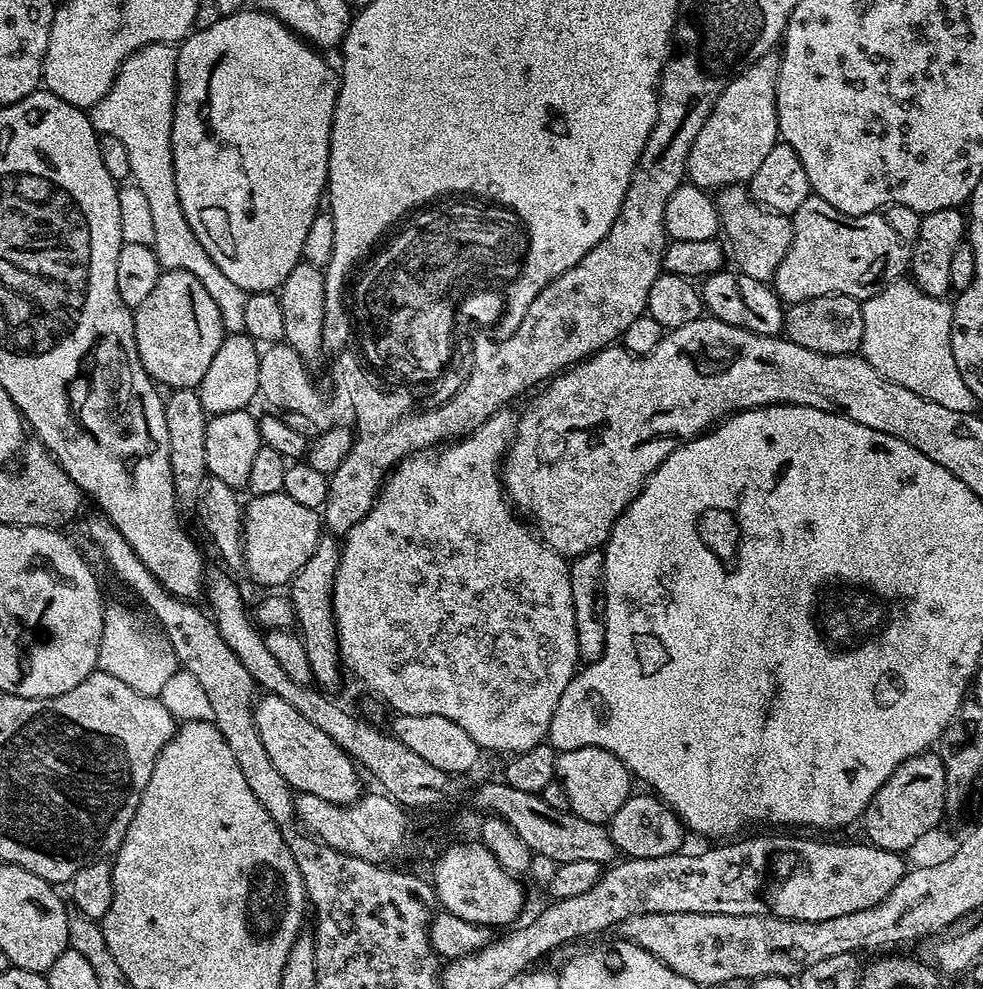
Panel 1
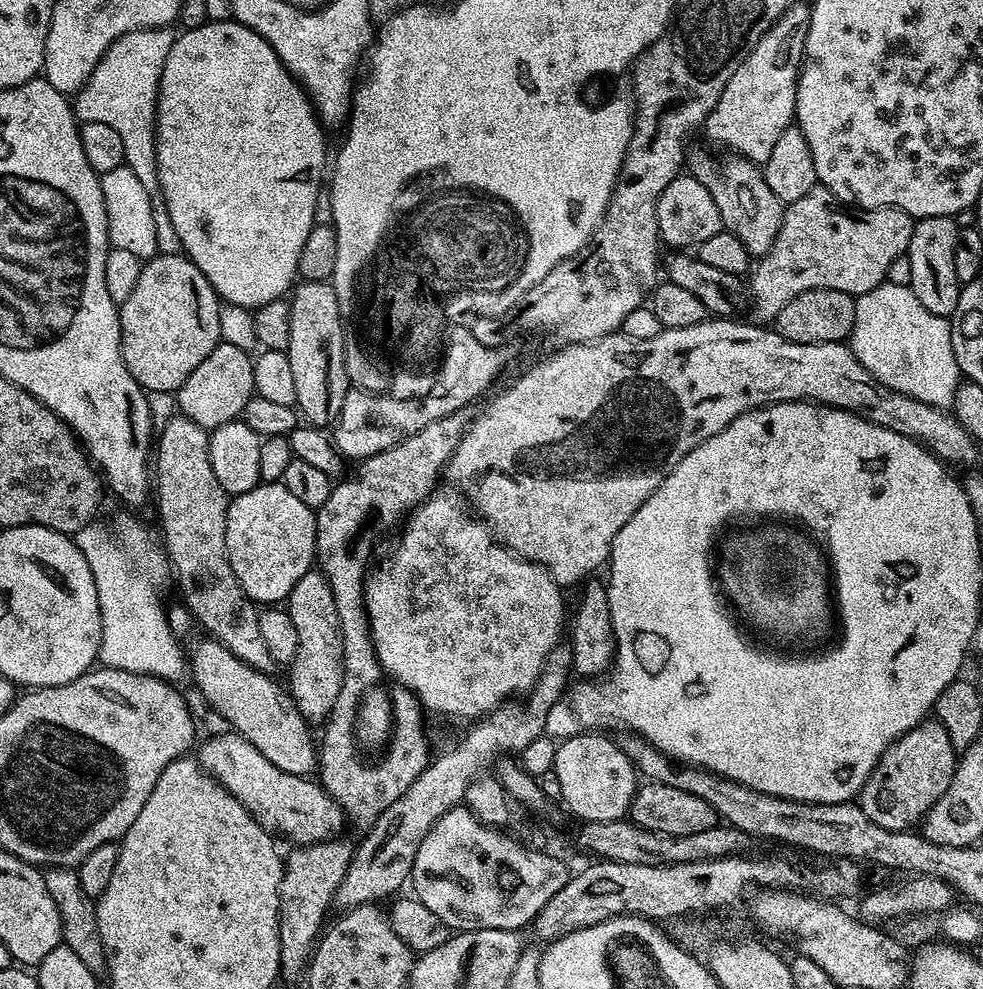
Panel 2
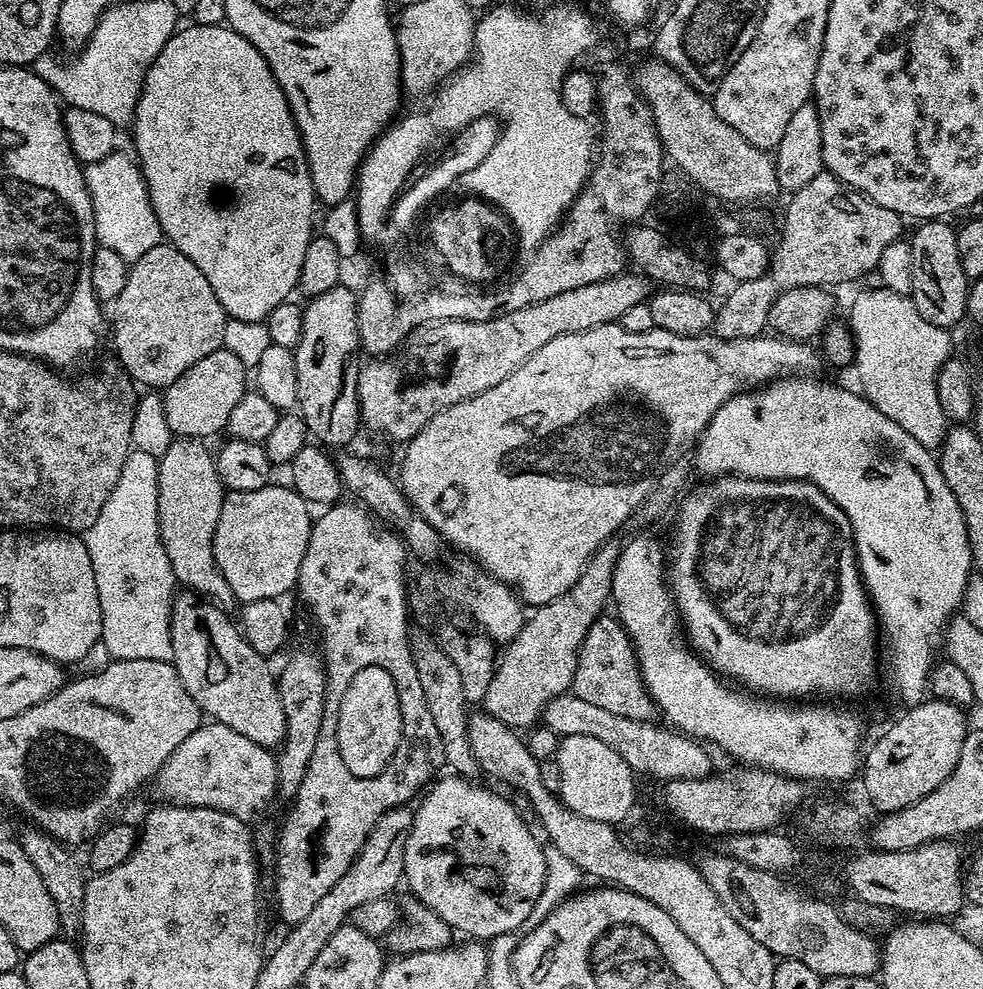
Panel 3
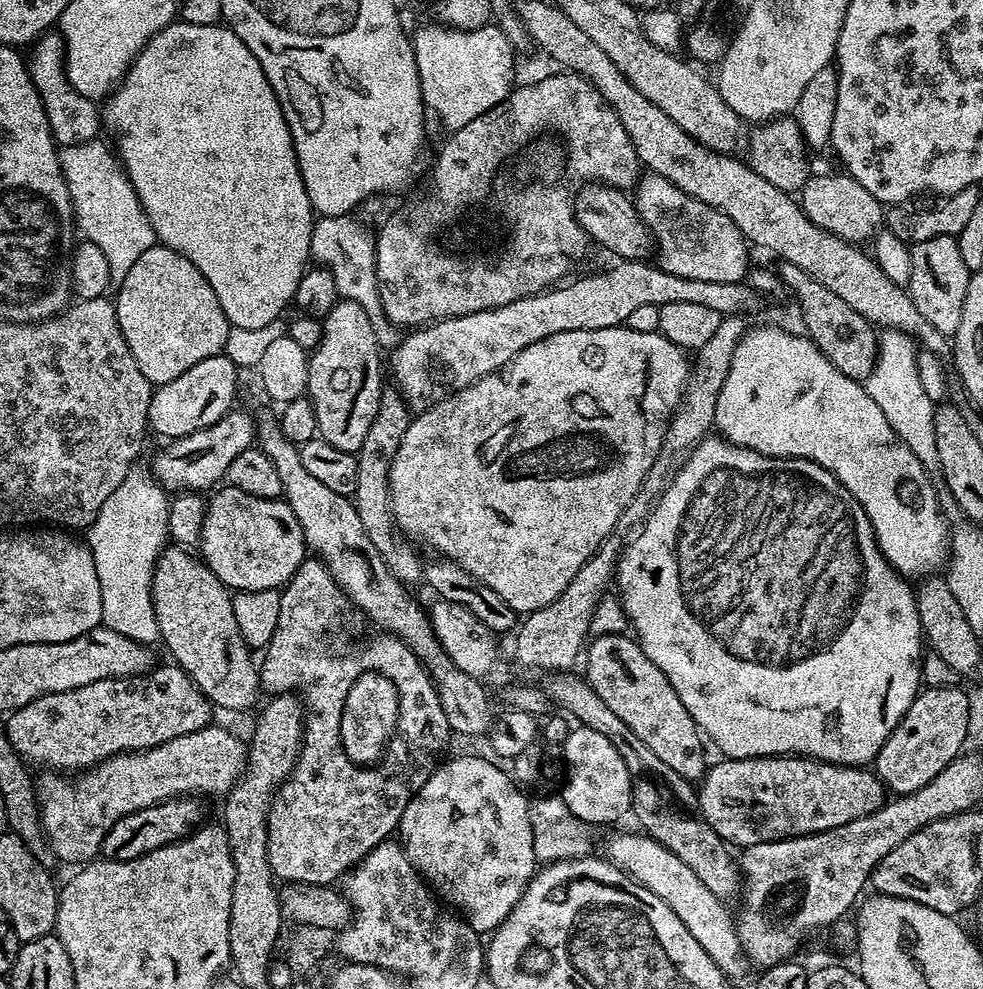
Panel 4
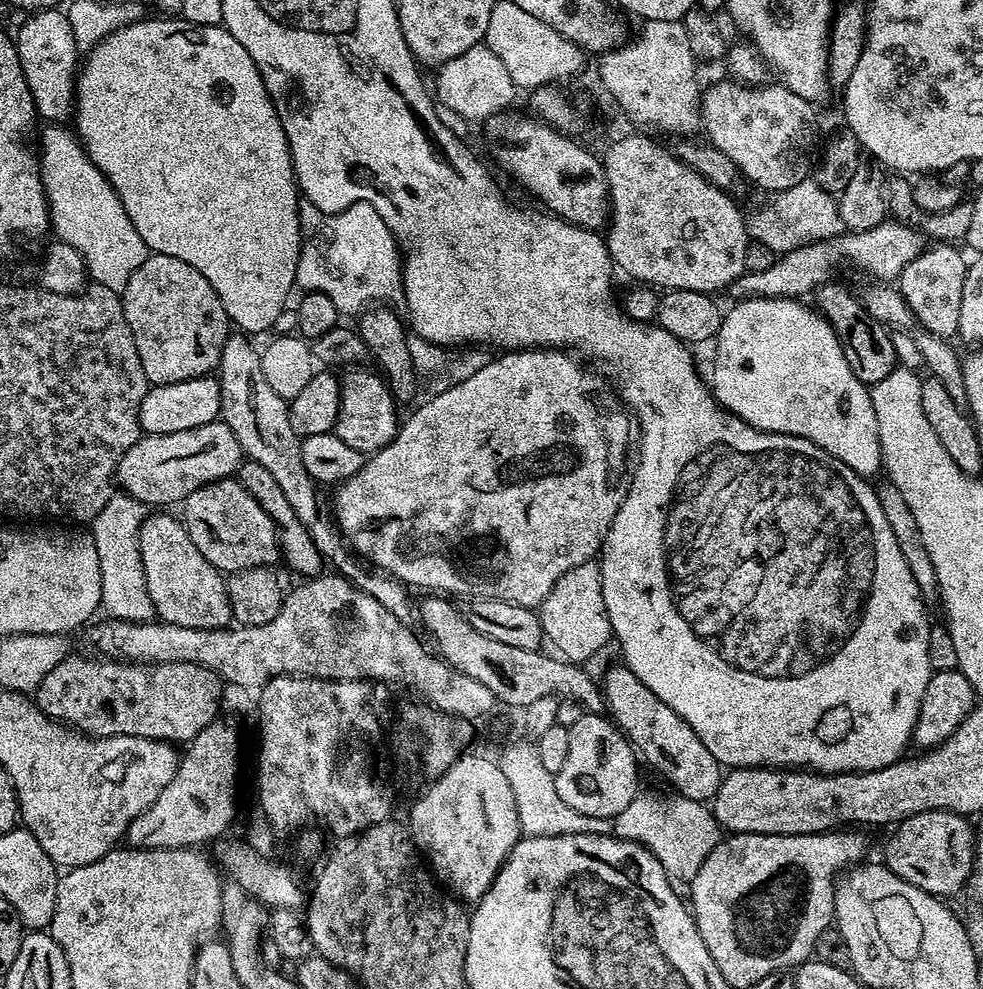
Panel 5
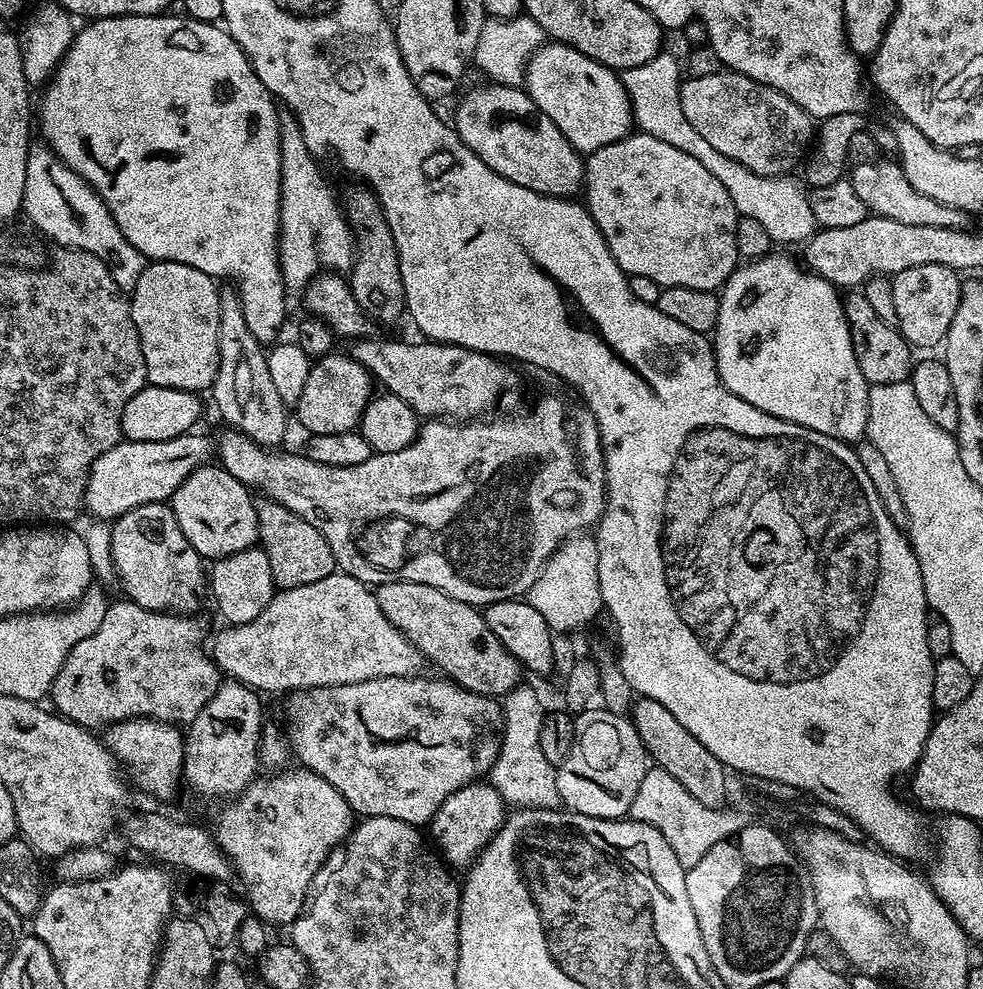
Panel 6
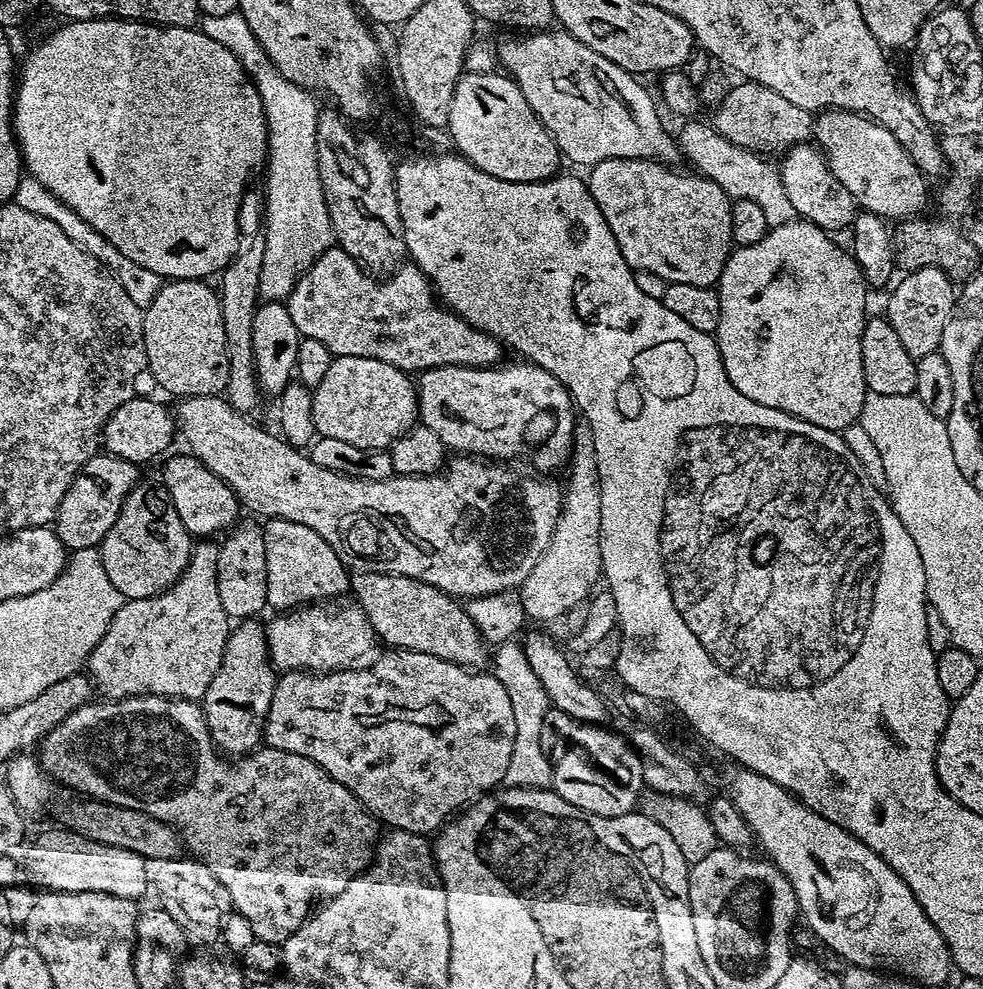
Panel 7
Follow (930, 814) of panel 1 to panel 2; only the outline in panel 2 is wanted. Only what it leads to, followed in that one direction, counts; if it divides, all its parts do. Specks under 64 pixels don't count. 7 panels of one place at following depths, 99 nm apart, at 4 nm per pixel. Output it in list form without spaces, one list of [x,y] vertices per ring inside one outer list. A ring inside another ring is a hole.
[[[929,718],[917,728],[899,736],[880,755],[880,761],[859,794],[860,809],[866,818],[870,818],[870,822],[876,822],[891,832],[915,829],[930,806],[934,806],[934,802],[946,794],[956,773],[957,763],[958,750],[950,742],[950,736],[939,720]]]

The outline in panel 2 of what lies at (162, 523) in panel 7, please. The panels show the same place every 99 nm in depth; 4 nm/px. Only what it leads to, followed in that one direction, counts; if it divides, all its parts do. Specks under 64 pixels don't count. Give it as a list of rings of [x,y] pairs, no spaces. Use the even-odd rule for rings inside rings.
[[[204,638],[204,641],[190,652],[190,676],[196,683],[196,688],[200,691],[200,696],[217,712],[224,716],[224,720],[229,729],[237,732],[242,738],[246,738],[257,748],[278,770],[286,770],[286,774],[298,774],[299,776],[311,777],[318,768],[318,744],[312,740],[313,729],[310,727],[304,715],[296,709],[296,703],[292,701],[291,695],[283,687],[272,681],[273,677],[266,672],[254,670],[246,662],[242,662],[226,646],[222,646],[217,640]]]

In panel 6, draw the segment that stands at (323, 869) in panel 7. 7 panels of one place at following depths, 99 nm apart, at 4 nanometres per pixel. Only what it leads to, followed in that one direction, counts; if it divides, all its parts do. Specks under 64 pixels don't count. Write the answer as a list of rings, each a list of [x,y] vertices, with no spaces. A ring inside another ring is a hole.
[[[139,716],[133,720],[109,724],[103,729],[102,739],[116,757],[116,762],[126,773],[127,779],[133,785],[136,783],[142,791],[149,792],[160,800],[168,800],[179,790],[180,784],[182,788],[186,736],[177,725],[152,720],[149,716]],[[295,767],[268,774],[265,780],[253,780],[243,794],[223,805],[224,813],[221,814],[216,828],[214,827],[214,835],[220,843],[220,849],[232,861],[238,880],[240,876],[241,882],[248,887],[246,900],[251,911],[269,926],[288,926],[302,915],[310,896],[308,887],[311,886],[312,879],[319,874],[320,867],[322,872],[329,863],[328,855],[332,851],[335,853],[352,835],[354,827],[354,813],[348,805],[348,800],[342,798],[342,794],[338,794],[338,790],[334,790],[334,786],[326,782],[326,778],[314,774],[309,768]]]

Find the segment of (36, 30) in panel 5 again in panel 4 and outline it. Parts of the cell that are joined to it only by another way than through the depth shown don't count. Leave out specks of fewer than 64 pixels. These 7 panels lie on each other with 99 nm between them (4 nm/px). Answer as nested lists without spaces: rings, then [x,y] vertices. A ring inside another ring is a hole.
[[[50,30],[35,41],[32,50],[32,60],[30,56],[28,62],[31,80],[38,90],[39,97],[42,98],[43,109],[46,110],[51,134],[57,145],[78,145],[97,139],[102,130],[102,114],[95,101],[86,98],[70,85],[64,72],[63,36],[57,31]]]

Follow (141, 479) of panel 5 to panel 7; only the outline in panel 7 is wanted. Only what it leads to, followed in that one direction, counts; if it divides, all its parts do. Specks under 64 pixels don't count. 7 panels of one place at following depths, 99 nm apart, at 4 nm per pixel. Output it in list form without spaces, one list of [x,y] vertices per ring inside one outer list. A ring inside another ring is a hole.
[[[107,454],[91,456],[83,464],[55,514],[54,531],[65,549],[96,548],[104,540],[118,518],[124,499],[141,479],[140,472],[131,461]]]

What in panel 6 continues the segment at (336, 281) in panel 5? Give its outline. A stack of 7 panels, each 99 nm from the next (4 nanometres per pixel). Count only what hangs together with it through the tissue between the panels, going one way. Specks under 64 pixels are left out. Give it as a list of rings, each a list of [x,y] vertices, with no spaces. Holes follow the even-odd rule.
[[[288,114],[280,117],[280,153],[280,271],[289,289],[300,290],[313,276],[347,273],[354,263],[356,246],[345,209],[332,197],[316,165],[317,157],[306,146],[296,119]]]

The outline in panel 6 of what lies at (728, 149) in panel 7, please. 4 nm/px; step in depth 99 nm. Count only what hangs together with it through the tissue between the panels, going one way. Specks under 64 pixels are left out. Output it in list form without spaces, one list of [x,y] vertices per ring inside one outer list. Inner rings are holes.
[[[667,52],[657,54],[650,62],[625,69],[620,77],[630,99],[633,121],[637,129],[685,151],[692,158],[697,158],[702,166],[706,166],[706,170],[710,170],[710,174],[714,174],[714,178],[718,178],[718,182],[722,182],[722,186],[726,186],[726,194],[730,194],[730,202],[734,202],[737,213],[741,217],[758,222],[772,242],[777,245],[799,245],[817,231],[812,201],[807,193],[804,194],[803,190],[790,180],[792,178],[787,175],[756,174],[740,162],[719,153],[698,130],[695,130],[681,108],[681,67],[679,70],[677,62]]]

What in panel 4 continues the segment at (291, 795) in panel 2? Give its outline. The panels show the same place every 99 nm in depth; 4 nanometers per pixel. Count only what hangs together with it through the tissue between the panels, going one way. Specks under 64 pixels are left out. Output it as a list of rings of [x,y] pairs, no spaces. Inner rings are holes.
[[[216,727],[170,738],[170,742],[162,742],[157,748],[120,752],[81,771],[77,780],[67,780],[64,777],[67,775],[52,770],[45,771],[45,776],[34,785],[40,822],[51,855],[76,864],[72,866],[80,866],[101,855],[100,847],[110,826],[114,826],[118,818],[126,818],[126,814],[181,796],[227,797],[248,765],[248,746],[234,733]]]

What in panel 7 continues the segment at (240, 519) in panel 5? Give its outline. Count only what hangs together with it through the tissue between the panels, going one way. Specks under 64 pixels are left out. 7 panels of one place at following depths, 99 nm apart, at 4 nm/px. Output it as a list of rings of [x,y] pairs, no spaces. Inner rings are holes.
[[[191,454],[183,455],[169,455],[163,461],[165,464],[164,481],[162,481],[162,487],[171,500],[174,510],[178,510],[178,518],[182,518],[182,526],[186,526],[188,535],[193,538],[216,534],[212,532],[223,533],[231,529],[238,520],[236,511],[241,511],[242,508],[240,501],[232,493],[230,486],[226,486],[226,482],[222,482],[222,478],[218,478],[218,474],[210,471],[198,457]]]

